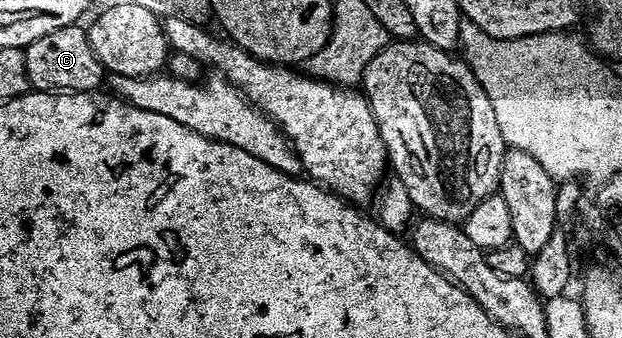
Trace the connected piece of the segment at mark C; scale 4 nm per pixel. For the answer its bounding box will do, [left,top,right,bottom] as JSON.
[24,24,104,92]

